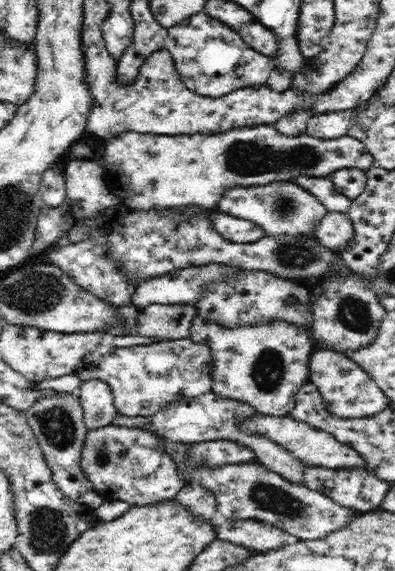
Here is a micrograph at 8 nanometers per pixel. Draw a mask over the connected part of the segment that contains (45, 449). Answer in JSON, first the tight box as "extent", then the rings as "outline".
{"extent":[25,392,103,509],"outline":[[[46,392],[25,409],[25,414],[58,490],[78,504],[86,504],[94,509],[98,507],[103,499],[86,478],[81,466],[81,455],[89,429],[83,420],[83,407],[79,402],[78,392],[52,392],[51,394]]]}

